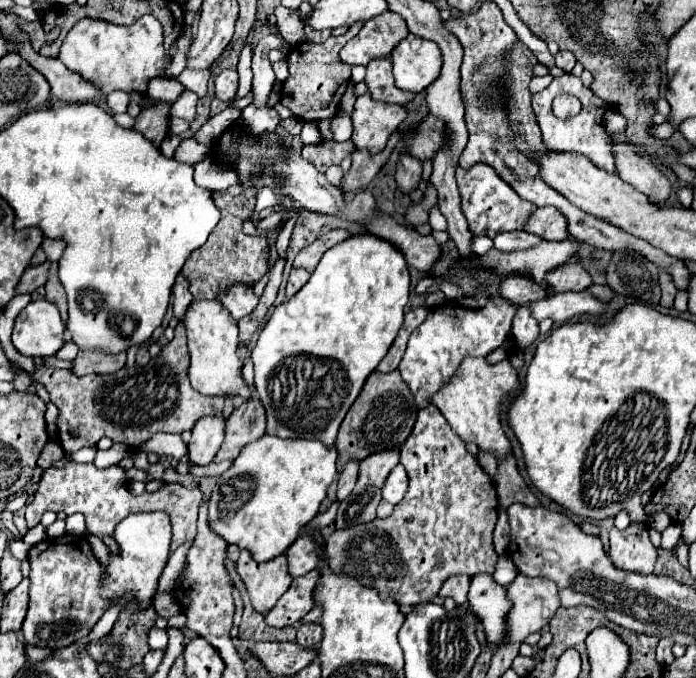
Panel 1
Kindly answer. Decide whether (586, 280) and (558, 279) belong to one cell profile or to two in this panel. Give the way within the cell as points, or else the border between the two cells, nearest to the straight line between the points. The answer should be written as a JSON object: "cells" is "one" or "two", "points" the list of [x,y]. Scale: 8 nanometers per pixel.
{"cells":"one","points":[[572,275]]}

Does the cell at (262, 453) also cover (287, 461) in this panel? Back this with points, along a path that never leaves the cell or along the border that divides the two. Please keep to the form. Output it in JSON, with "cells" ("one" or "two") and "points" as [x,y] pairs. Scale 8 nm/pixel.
{"cells":"one","points":[[272,455]]}

